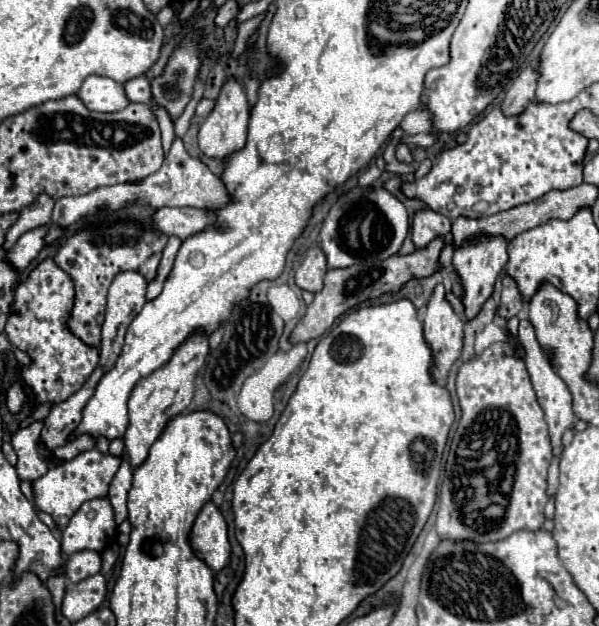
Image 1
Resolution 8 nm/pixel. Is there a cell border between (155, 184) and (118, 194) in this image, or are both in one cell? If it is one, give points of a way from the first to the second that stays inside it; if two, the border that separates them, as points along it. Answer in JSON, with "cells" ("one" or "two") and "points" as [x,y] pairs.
{"cells":"one","points":[[138,190]]}

